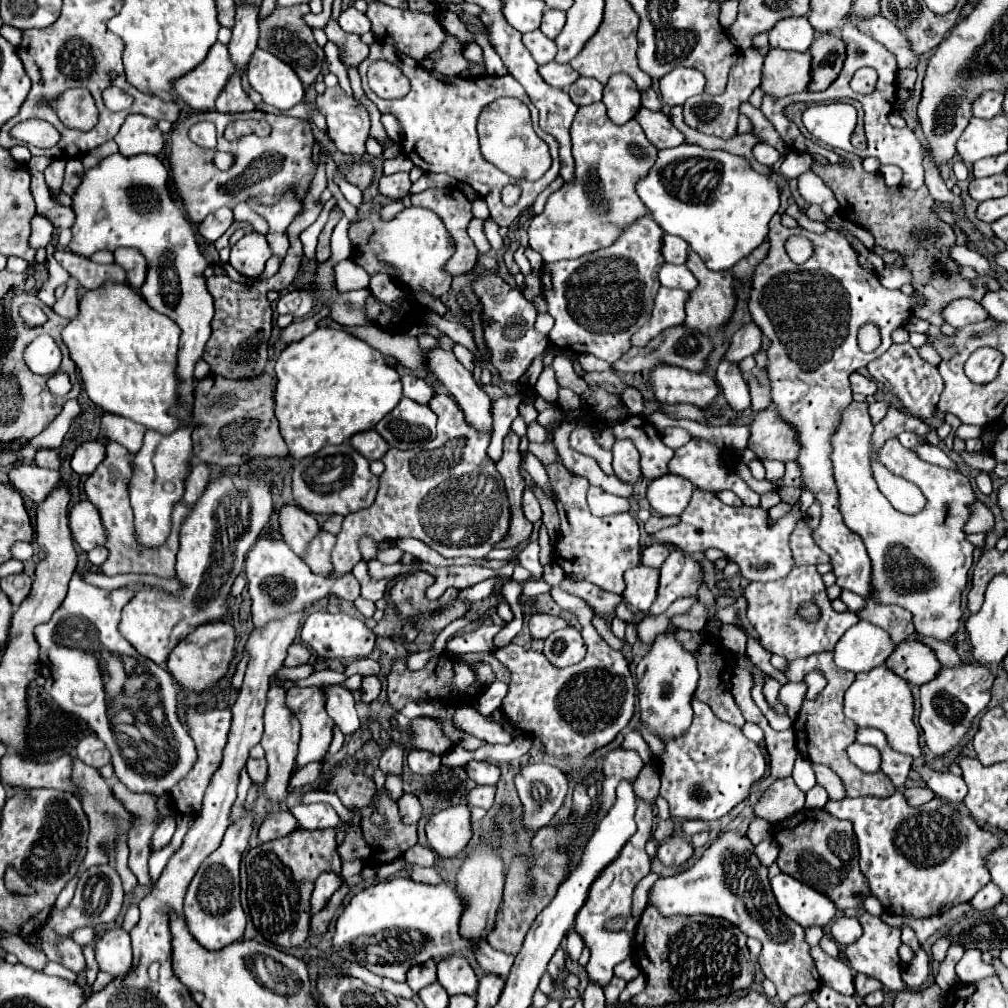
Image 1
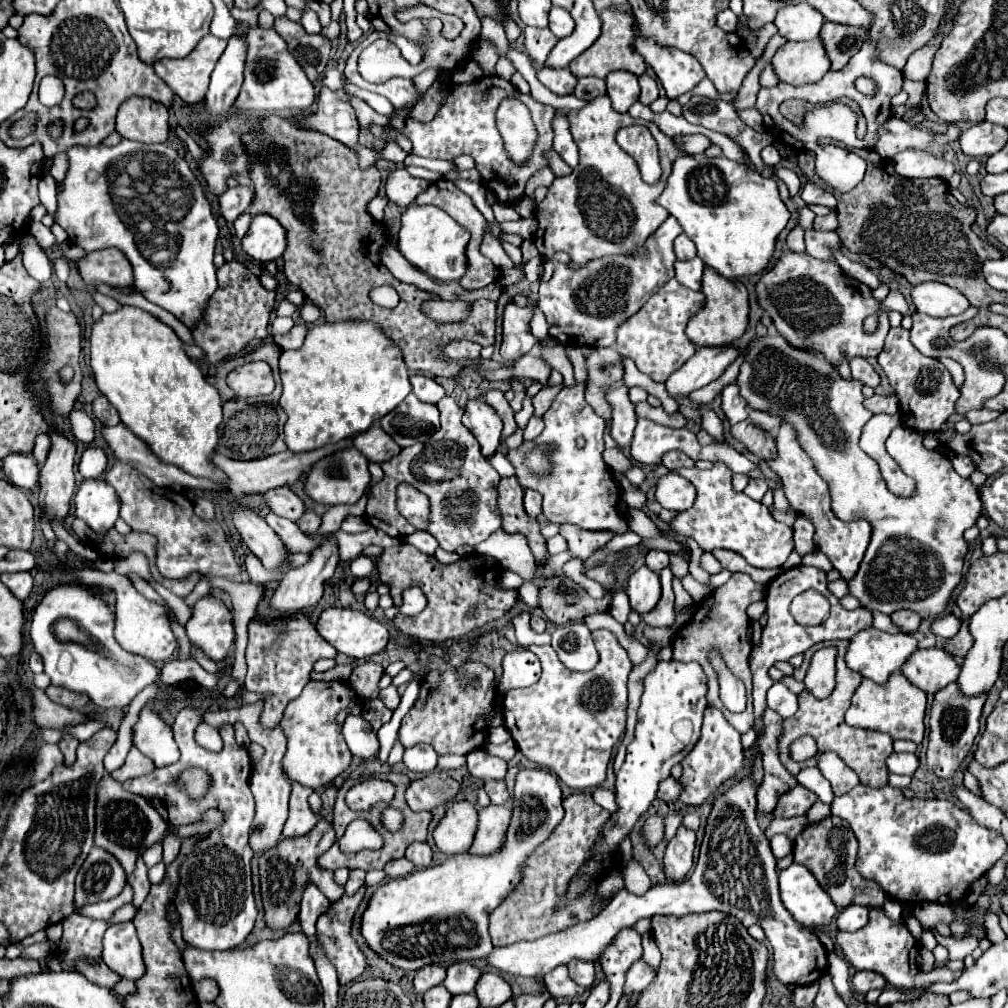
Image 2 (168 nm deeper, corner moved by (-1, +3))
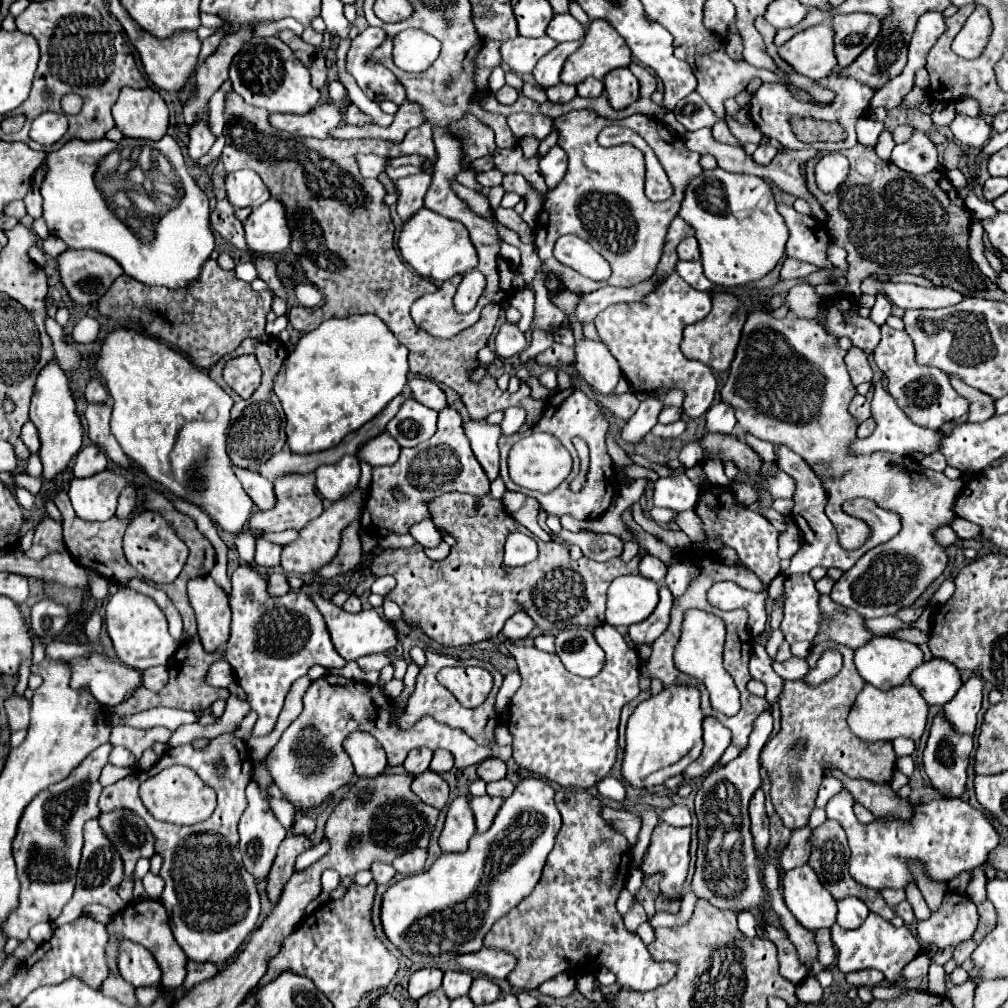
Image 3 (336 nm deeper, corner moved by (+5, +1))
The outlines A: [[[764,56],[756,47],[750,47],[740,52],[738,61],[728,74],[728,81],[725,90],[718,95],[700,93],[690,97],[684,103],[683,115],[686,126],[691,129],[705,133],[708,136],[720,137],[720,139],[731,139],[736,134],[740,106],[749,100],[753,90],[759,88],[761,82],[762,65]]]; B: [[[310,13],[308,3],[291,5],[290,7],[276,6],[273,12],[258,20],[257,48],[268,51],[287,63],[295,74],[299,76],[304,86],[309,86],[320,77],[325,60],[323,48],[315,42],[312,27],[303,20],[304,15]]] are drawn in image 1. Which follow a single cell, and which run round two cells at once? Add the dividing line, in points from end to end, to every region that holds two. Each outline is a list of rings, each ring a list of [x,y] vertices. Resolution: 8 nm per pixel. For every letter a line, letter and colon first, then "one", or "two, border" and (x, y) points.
A: one
B: one

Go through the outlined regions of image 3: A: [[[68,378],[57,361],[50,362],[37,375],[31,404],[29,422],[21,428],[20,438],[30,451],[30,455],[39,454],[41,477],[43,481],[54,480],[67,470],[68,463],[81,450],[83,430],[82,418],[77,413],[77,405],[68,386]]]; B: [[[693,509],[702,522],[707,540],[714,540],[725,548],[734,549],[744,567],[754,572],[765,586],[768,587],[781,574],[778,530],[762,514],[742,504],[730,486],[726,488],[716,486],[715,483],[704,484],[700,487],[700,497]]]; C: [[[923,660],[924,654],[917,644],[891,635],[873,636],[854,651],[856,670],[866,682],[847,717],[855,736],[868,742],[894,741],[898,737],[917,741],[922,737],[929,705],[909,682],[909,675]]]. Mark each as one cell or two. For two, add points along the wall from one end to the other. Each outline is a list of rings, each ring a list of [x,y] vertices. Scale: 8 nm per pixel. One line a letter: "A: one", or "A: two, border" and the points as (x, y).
A: two, border (29, 421), (38, 434), (40, 444), (37, 453)
B: one
C: two, border (908, 681), (906, 680), (884, 690), (866, 683)

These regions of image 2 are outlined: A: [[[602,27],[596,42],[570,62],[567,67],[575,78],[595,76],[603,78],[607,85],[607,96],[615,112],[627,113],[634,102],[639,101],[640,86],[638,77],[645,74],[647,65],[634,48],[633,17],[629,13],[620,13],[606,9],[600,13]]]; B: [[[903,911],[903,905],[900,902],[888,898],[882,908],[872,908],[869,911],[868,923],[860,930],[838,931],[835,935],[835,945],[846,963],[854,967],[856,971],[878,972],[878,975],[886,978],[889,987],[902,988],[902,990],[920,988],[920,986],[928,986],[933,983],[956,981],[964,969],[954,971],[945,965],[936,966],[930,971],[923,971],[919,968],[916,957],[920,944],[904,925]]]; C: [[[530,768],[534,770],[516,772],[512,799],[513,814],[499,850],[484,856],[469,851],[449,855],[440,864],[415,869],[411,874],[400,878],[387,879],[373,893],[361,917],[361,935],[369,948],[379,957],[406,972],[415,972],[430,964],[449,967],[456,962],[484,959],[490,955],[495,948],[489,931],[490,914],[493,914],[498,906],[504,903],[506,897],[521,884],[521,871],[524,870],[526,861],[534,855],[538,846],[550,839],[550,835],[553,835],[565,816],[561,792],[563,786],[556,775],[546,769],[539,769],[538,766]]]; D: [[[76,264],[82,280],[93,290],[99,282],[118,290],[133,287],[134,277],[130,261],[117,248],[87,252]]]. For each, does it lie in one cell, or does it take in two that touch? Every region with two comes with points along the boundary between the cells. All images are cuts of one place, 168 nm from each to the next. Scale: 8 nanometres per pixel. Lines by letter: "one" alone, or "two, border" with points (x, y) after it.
A: two, border (637, 77), (629, 70), (616, 69), (610, 71), (605, 76), (605, 79)
B: two, border (882, 907), (883, 911), (891, 919), (902, 921)
C: one
D: one

